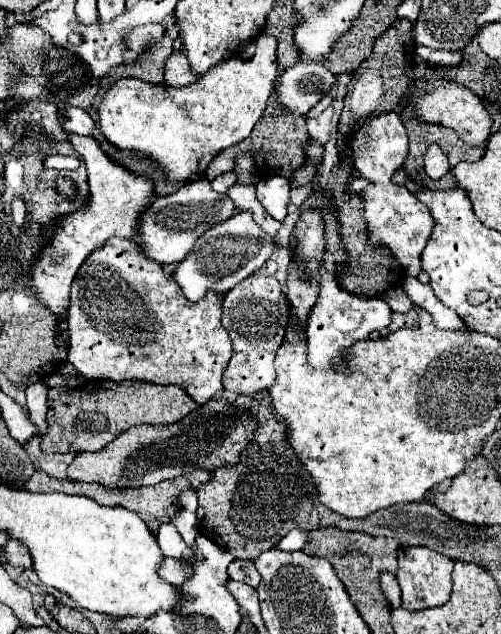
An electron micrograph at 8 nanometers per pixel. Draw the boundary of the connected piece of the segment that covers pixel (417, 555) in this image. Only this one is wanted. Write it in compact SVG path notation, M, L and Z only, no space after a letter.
M399 547L397 559L399 559L397 581L401 587L405 609L417 611L417 609L427 609L427 607L439 607L449 601L453 559L443 557L441 553L435 553L433 549L427 549L427 547Z

